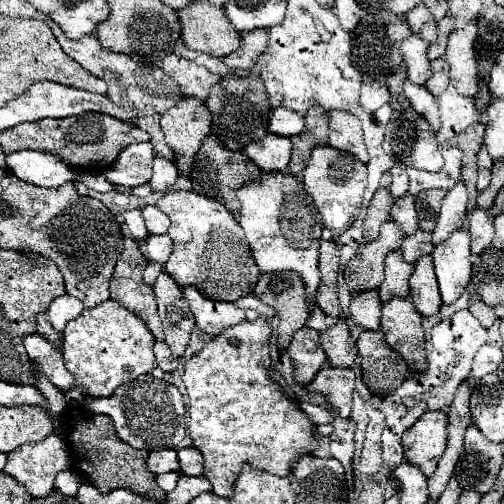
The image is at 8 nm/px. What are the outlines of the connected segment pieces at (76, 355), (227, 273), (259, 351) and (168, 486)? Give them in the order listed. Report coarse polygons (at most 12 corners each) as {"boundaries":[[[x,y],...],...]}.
{"boundaries":[[[108,299],[64,329],[66,369],[108,397],[156,367],[146,321]],[[170,191],[166,273],[230,303],[260,271],[220,201]],[[270,323],[184,367],[190,437],[220,497],[242,463],[286,475],[314,423],[270,379]],[[178,473],[158,475],[158,485],[168,493],[176,487]]]}

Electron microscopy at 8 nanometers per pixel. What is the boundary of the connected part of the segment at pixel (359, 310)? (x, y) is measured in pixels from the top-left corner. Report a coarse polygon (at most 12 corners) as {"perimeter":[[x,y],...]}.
{"perimeter":[[378,291],[352,299],[350,317],[366,331],[380,327]]}

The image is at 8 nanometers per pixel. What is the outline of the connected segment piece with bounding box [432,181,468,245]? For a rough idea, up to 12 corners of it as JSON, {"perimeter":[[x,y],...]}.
{"perimeter":[[458,181],[442,199],[432,231],[438,245],[464,227],[466,187]]}

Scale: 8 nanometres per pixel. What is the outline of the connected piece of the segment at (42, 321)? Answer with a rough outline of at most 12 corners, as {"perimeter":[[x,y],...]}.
{"perimeter":[[46,313],[38,315],[38,333],[58,343],[60,335],[54,333]]}

